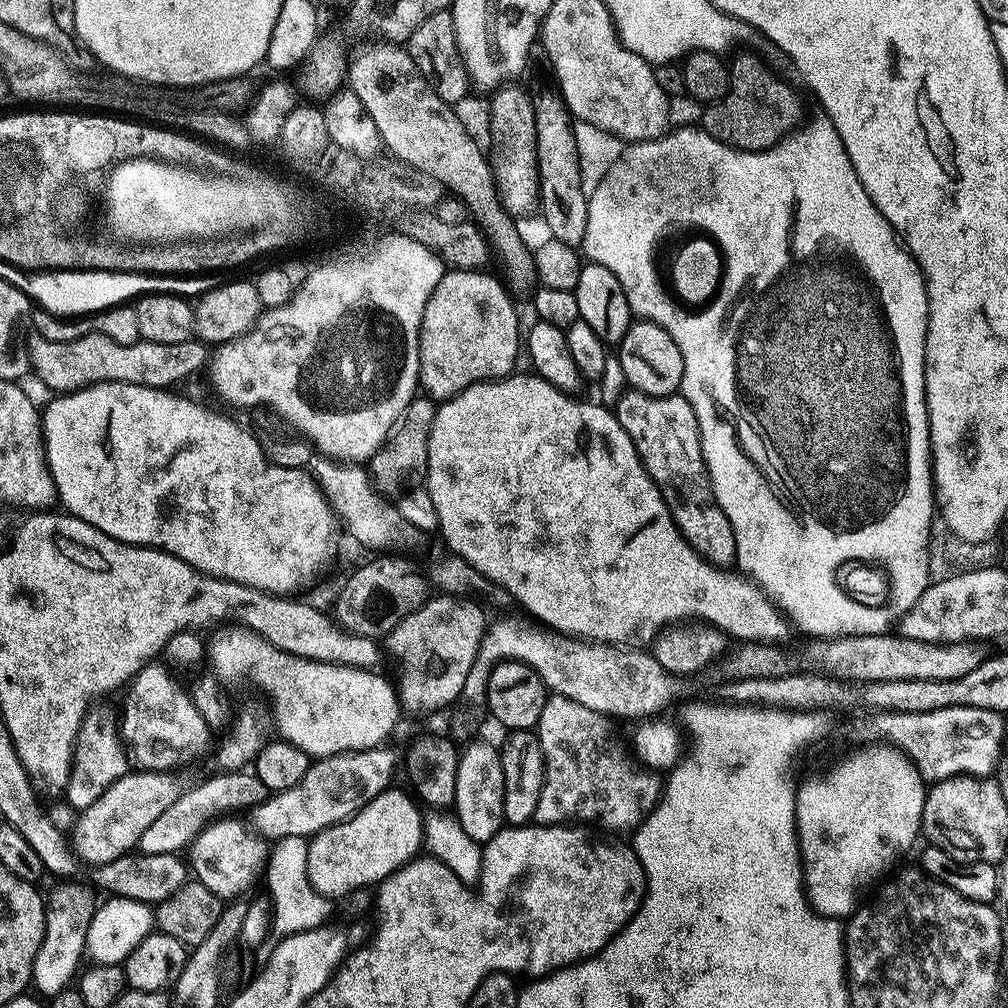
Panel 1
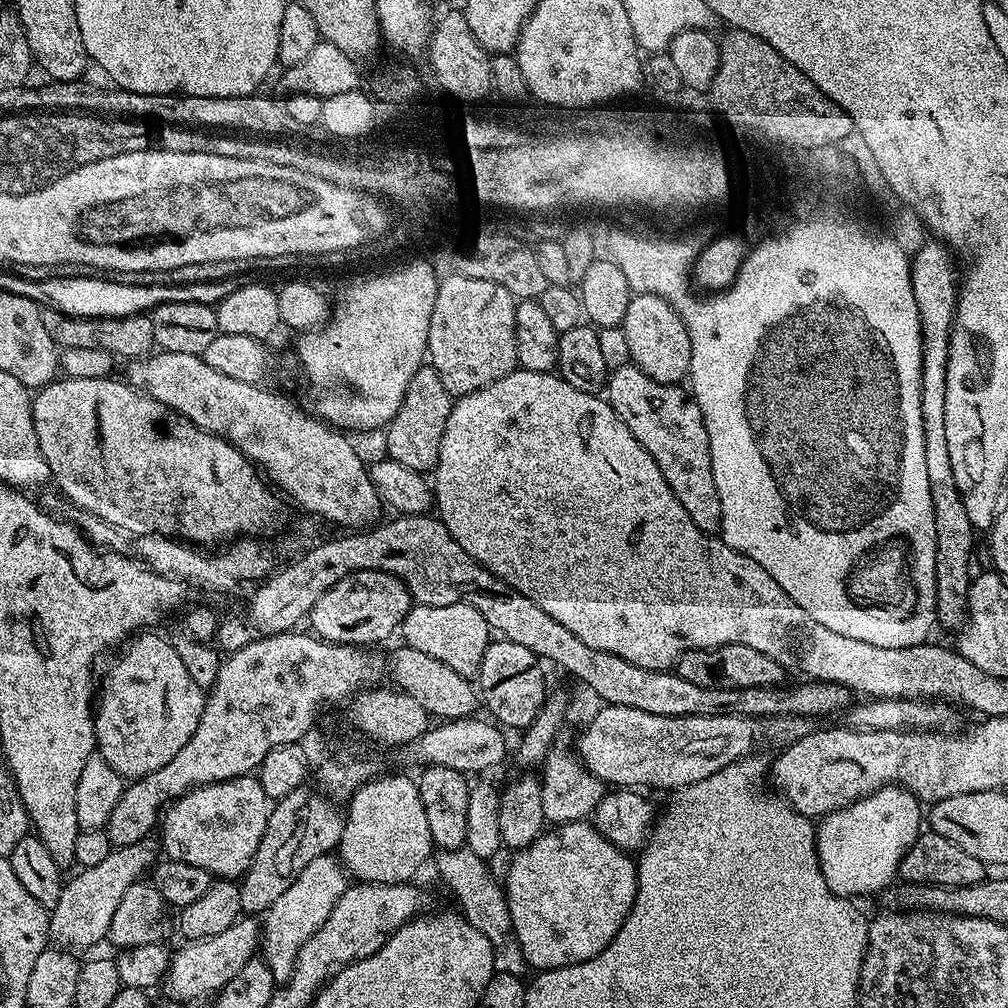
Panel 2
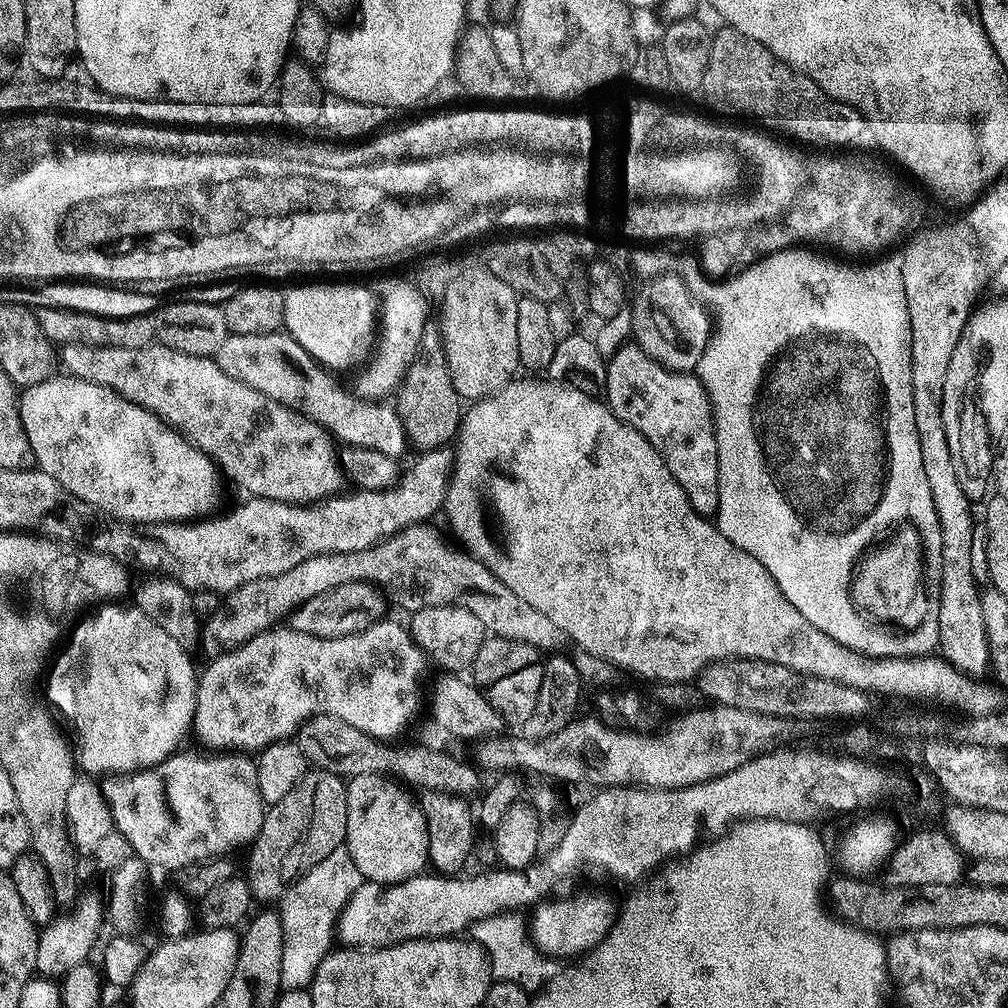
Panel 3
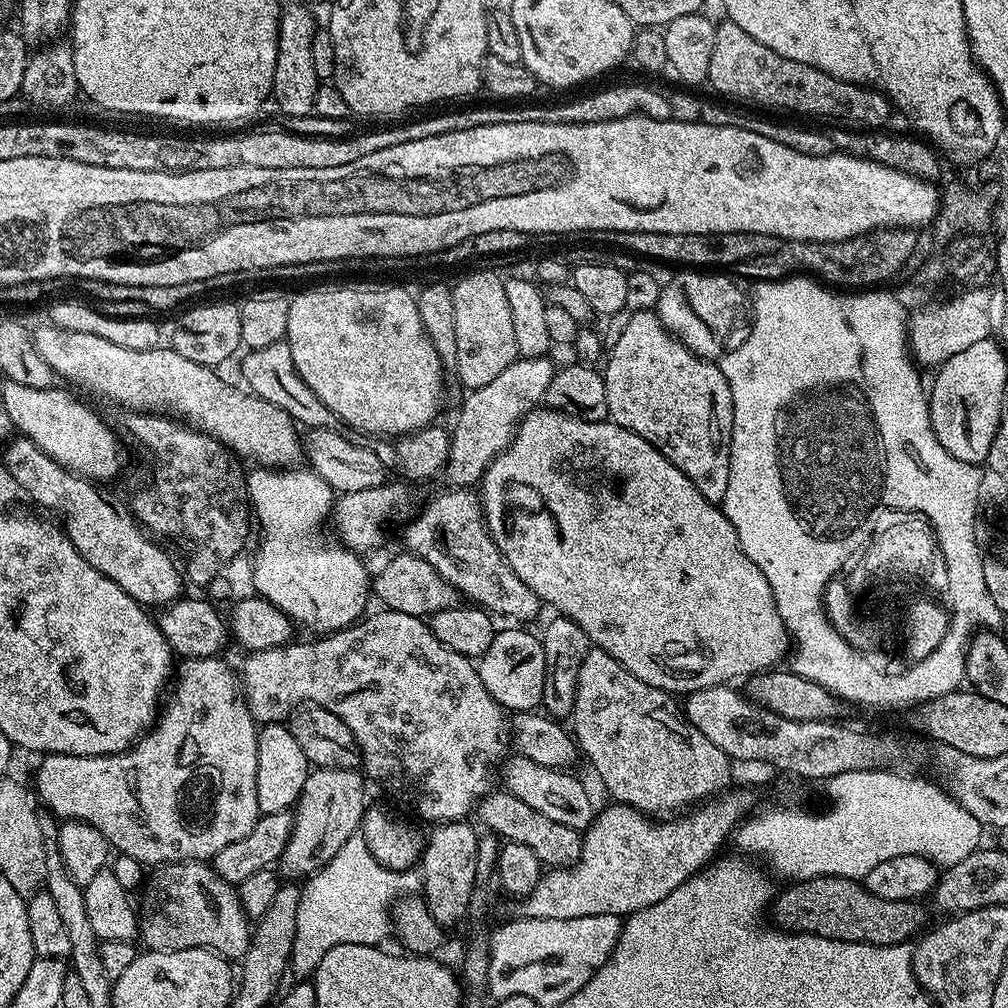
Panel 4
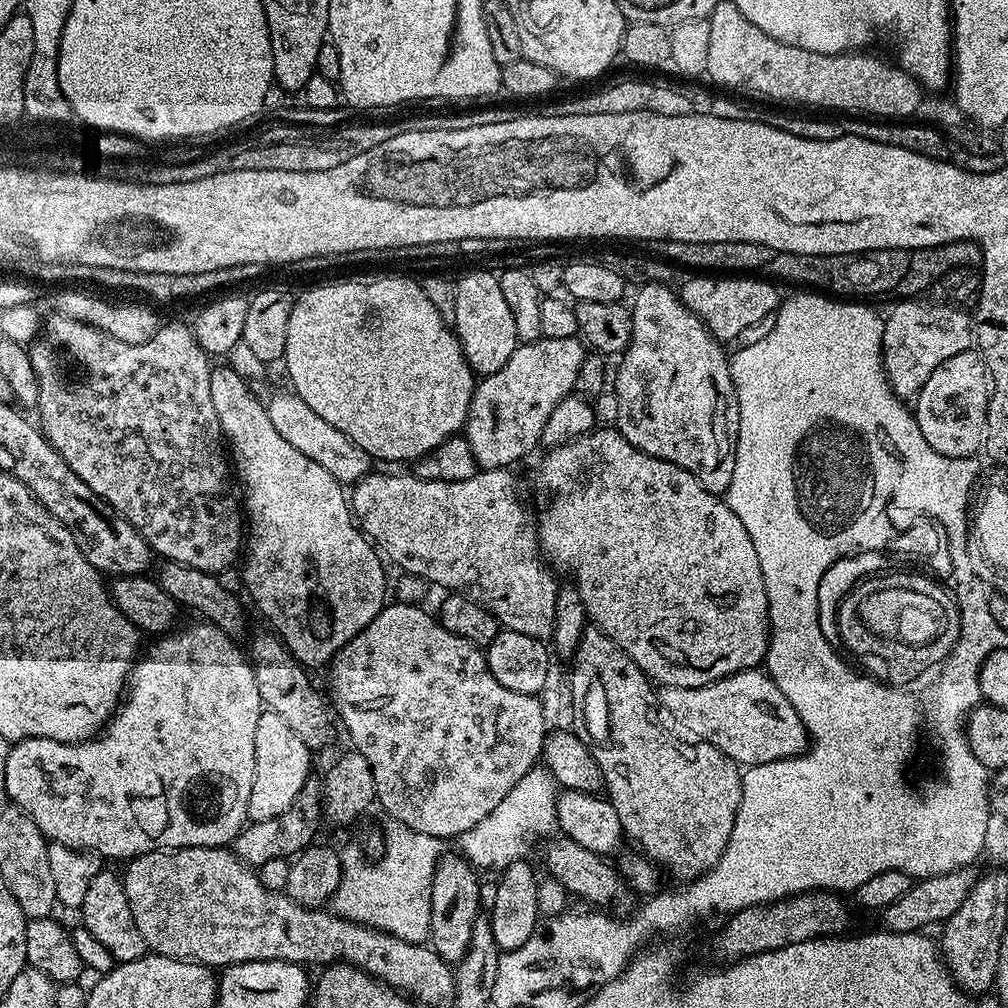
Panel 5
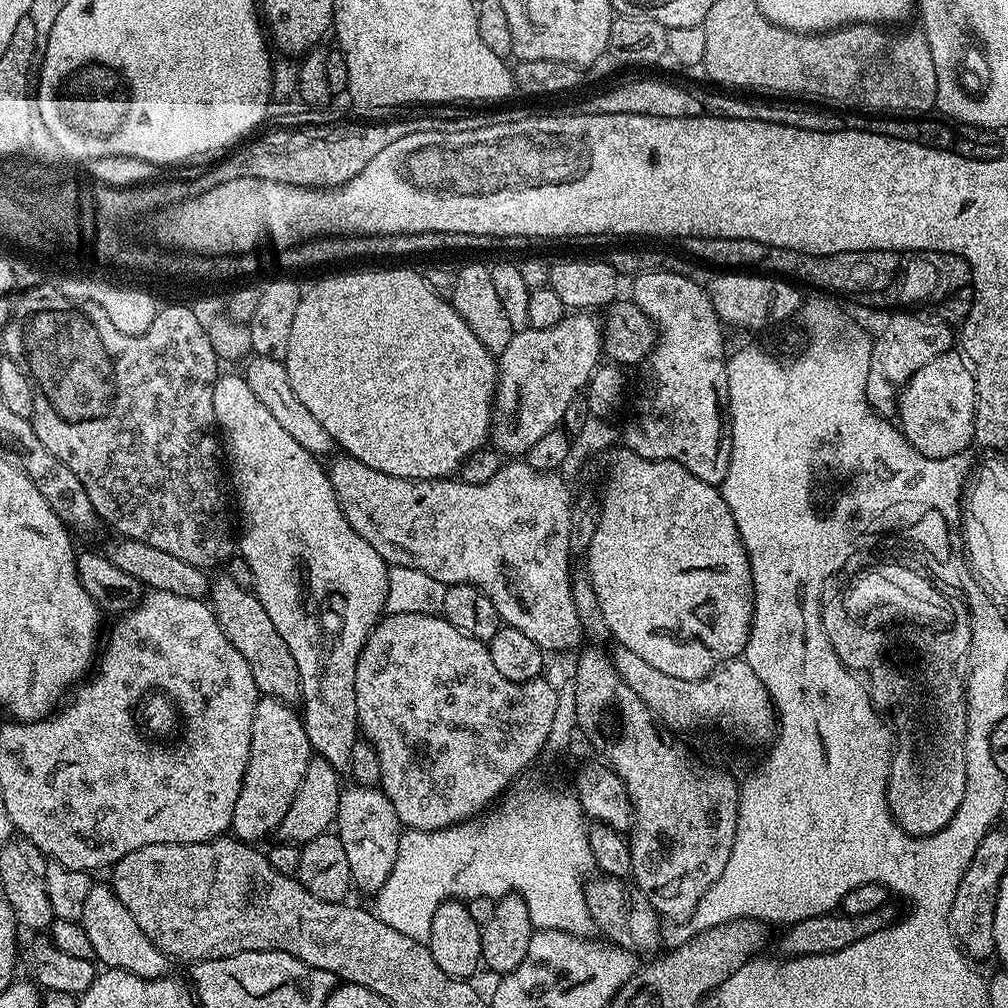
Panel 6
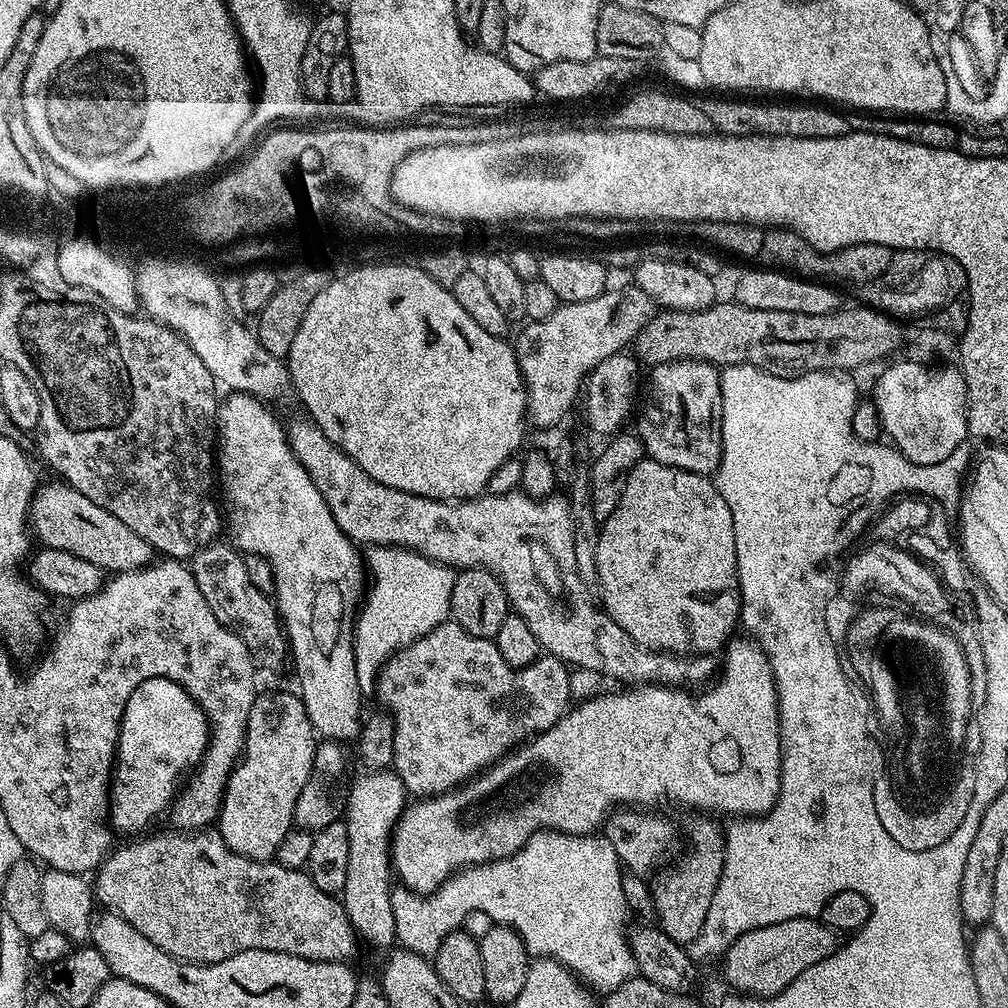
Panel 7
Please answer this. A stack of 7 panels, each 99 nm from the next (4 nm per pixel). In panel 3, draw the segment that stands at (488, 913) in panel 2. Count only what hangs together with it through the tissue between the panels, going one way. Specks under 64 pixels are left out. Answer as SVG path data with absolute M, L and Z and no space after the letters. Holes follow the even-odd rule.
M501 912L472 925L470 936L488 955L493 981L517 984L519 988L533 990L548 984L556 976L556 964L551 955L542 951L541 945L530 935L530 924L520 912Z

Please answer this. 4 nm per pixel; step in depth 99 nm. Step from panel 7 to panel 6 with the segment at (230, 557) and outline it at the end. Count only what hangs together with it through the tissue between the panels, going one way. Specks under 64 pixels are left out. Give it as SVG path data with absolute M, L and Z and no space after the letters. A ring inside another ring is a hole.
M225 574L213 579L210 584L210 607L216 616L218 626L222 626L222 634L230 638L234 650L246 658L250 666L250 674L254 674L256 689L265 696L273 696L285 702L300 700L300 679L298 666L294 663L294 654L290 654L290 646L282 642L282 634L278 634L274 622L262 610L262 602L258 602L255 591L238 587L232 578Z

